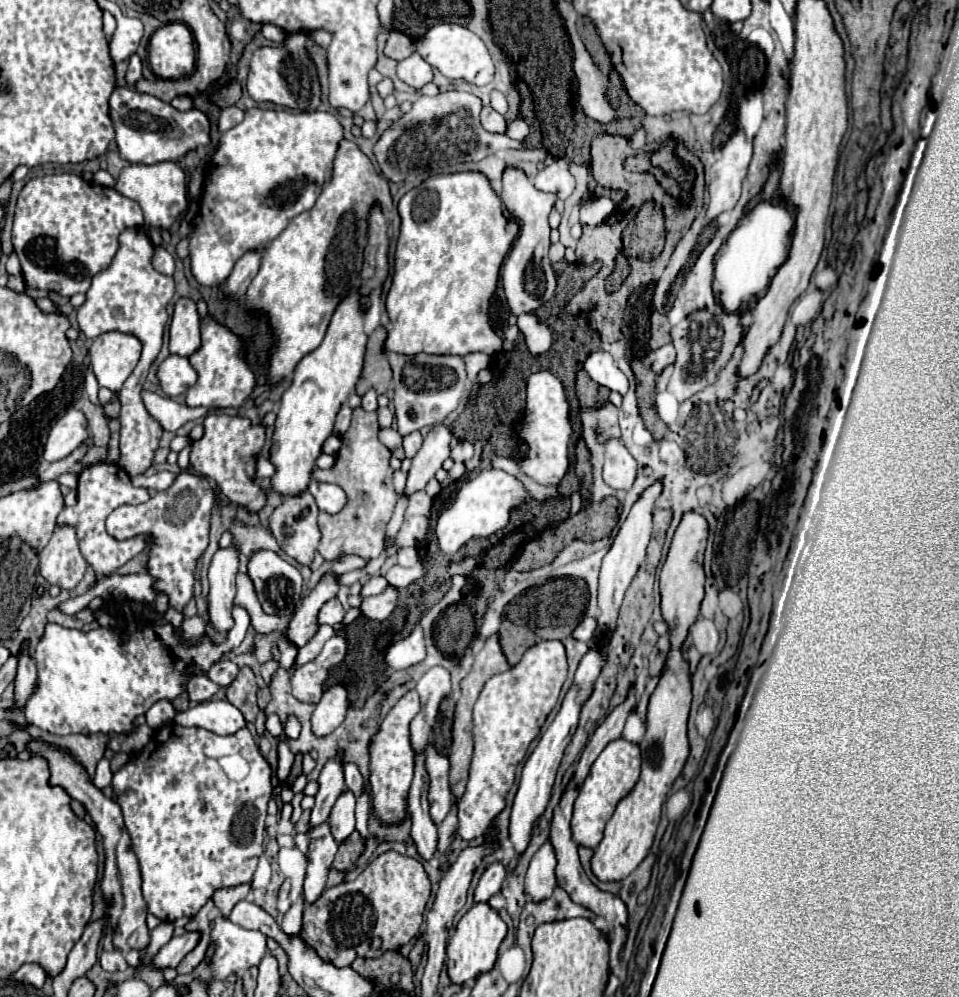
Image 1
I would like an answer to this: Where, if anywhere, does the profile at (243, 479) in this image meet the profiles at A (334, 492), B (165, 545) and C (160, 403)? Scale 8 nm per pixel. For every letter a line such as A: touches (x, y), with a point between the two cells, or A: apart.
A: apart
B: touches (200, 474)
C: touches (211, 412)

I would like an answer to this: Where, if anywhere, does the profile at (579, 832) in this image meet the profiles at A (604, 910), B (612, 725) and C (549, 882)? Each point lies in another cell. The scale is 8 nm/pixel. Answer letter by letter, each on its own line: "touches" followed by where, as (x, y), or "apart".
A: touches (571, 819)
B: touches (596, 758)
C: apart

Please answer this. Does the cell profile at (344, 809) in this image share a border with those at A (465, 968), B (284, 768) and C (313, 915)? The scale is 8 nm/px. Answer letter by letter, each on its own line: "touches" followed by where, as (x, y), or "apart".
A: apart
B: apart
C: apart

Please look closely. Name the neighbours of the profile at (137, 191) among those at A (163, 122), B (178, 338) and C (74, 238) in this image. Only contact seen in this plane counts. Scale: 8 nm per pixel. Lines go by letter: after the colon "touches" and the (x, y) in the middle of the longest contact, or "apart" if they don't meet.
A: touches (154, 162)
B: apart
C: touches (133, 200)

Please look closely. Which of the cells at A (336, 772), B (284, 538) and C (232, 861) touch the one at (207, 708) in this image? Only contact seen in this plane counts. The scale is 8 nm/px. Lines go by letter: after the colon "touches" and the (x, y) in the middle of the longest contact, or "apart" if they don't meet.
A: apart
B: apart
C: touches (207, 729)

